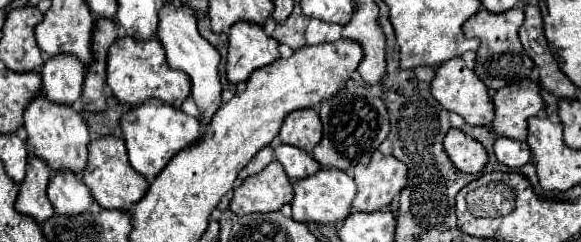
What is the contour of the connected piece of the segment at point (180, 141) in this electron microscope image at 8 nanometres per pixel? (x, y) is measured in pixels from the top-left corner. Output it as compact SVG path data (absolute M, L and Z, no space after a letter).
M147 100L145 104L127 112L121 120L121 130L131 166L147 180L153 180L163 166L167 166L171 156L203 138L203 128L197 118L187 116L183 110L161 104L161 100Z

